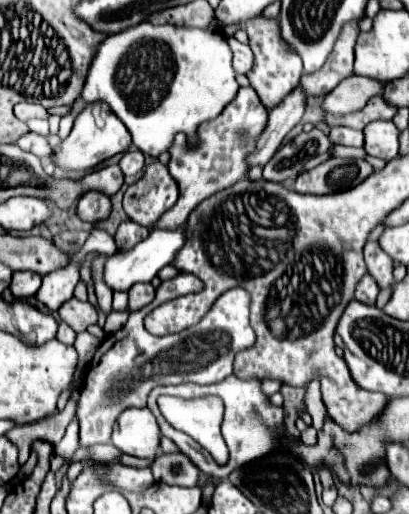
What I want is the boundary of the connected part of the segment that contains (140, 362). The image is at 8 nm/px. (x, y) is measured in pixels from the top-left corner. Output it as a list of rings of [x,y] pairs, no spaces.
[[[178,273],[176,277],[162,281],[162,285],[156,289],[152,305],[130,311],[128,323],[120,331],[108,335],[98,347],[94,359],[90,361],[76,407],[80,421],[80,443],[84,447],[94,443],[108,443],[114,419],[128,407],[146,407],[146,397],[156,385],[220,383],[232,375],[236,353],[250,349],[256,343],[256,335],[248,323],[250,293],[242,287],[234,287],[222,293],[212,305],[212,311],[208,311],[204,321],[200,321],[200,325],[180,331],[178,335],[156,337],[144,329],[144,317],[160,303],[176,299],[184,293],[196,293],[200,289],[202,281],[192,273]]]

